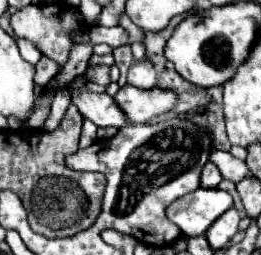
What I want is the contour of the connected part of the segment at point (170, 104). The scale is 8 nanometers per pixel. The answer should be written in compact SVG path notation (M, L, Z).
M130 84L120 88L114 96L116 104L126 112L130 122L148 122L154 116L170 112L178 102L176 98L176 92L170 88L154 86L150 90L142 90Z

